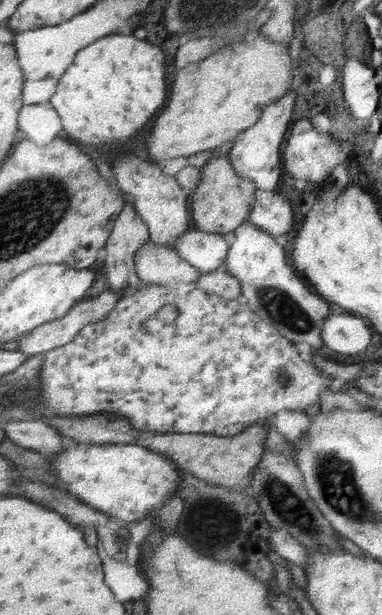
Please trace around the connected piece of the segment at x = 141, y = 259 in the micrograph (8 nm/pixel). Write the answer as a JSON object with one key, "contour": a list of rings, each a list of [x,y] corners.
{"contour":[[[151,239],[141,247],[135,255],[135,266],[144,285],[173,285],[173,283],[196,284],[202,273],[193,268],[173,248],[173,246],[162,246]]]}

